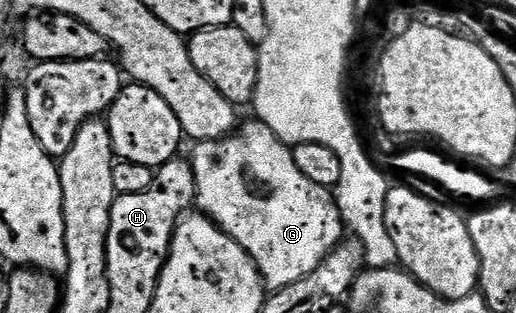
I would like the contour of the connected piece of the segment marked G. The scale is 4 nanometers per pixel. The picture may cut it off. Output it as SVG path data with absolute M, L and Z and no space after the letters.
M247 121L238 126L234 132L228 133L225 137L220 137L218 141L200 141L194 146L195 154L189 157L193 171L195 172L195 200L197 209L202 216L210 217L220 229L223 229L231 236L238 245L240 245L249 256L253 259L253 263L257 267L257 271L263 277L264 286L268 290L274 291L284 289L293 283L297 283L297 279L305 279L305 275L309 275L313 271L317 271L317 267L338 247L340 241L345 237L345 226L343 224L343 216L335 202L335 194L330 189L321 187L317 183L313 183L309 179L305 179L305 175L301 175L297 163L293 163L293 155L288 146L283 146L284 142L280 140L276 133L267 125L262 125L259 121Z

